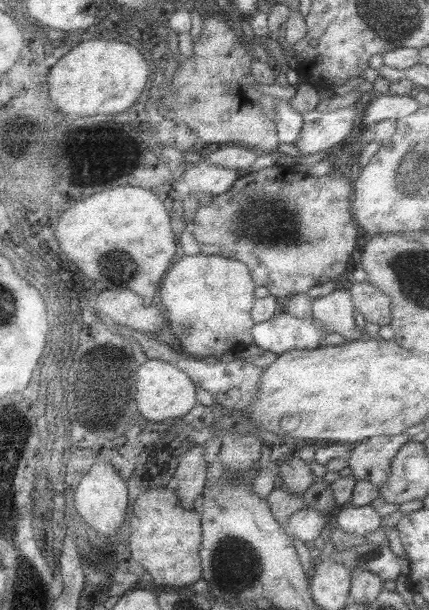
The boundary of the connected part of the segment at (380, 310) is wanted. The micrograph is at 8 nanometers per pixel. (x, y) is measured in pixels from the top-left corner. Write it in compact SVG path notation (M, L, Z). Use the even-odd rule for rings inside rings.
M365 280L352 284L347 291L350 293L354 312L360 314L366 323L378 327L389 324L390 303L385 294Z

